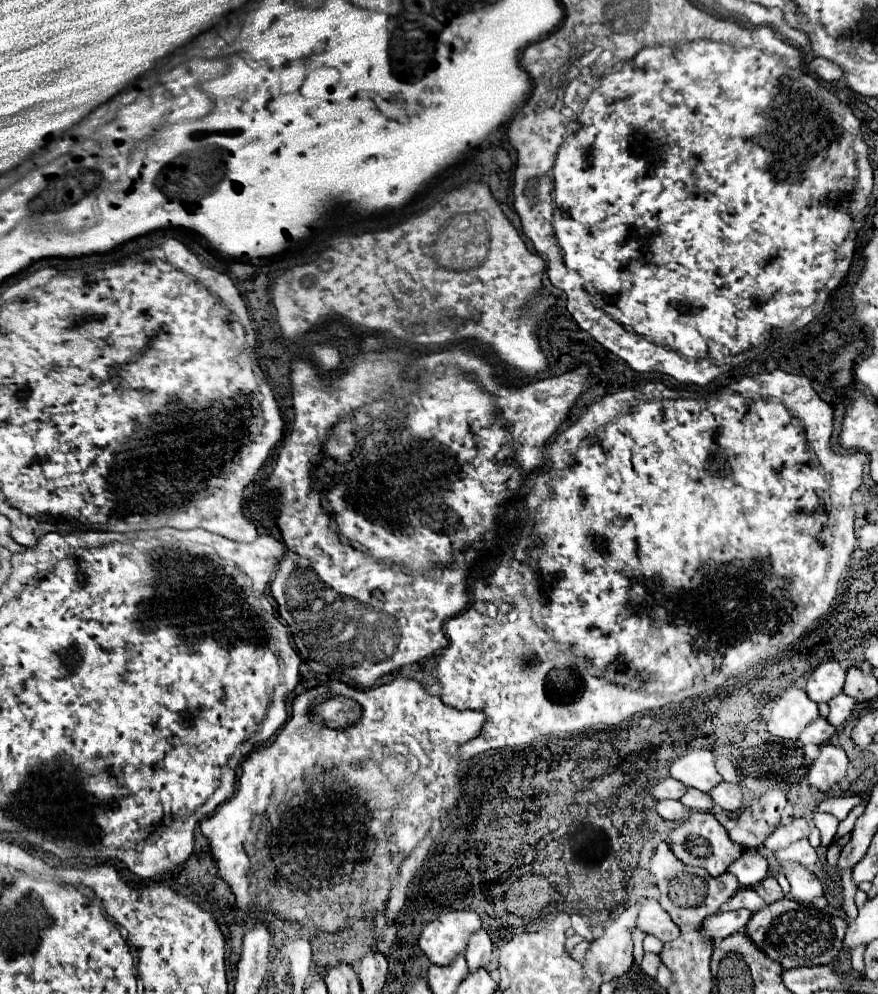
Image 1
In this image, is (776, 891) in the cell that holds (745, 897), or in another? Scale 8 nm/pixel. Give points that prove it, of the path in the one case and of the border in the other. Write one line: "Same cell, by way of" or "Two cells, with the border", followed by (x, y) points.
Two cells, with the border (754, 887), (754, 890), (758, 893), (758, 896), (761, 896), (767, 905)

